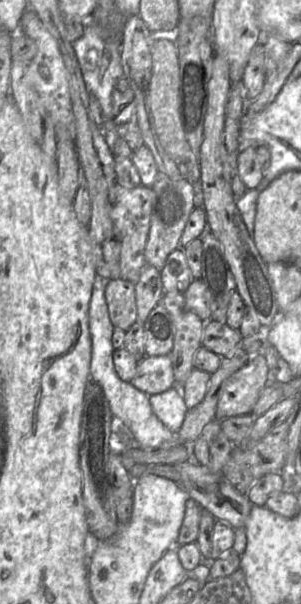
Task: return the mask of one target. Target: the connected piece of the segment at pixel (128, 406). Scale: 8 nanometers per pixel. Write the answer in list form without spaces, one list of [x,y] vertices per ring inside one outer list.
[[[99,274],[95,275],[89,302],[89,331],[92,340],[90,379],[100,386],[109,402],[111,412],[115,416],[115,419],[131,430],[140,448],[143,450],[155,450],[181,444],[178,442],[177,433],[168,429],[154,414],[149,401],[150,396],[138,390],[130,382],[121,380],[115,371],[112,359],[114,352],[112,334],[115,327],[110,320],[105,298],[107,281]]]

